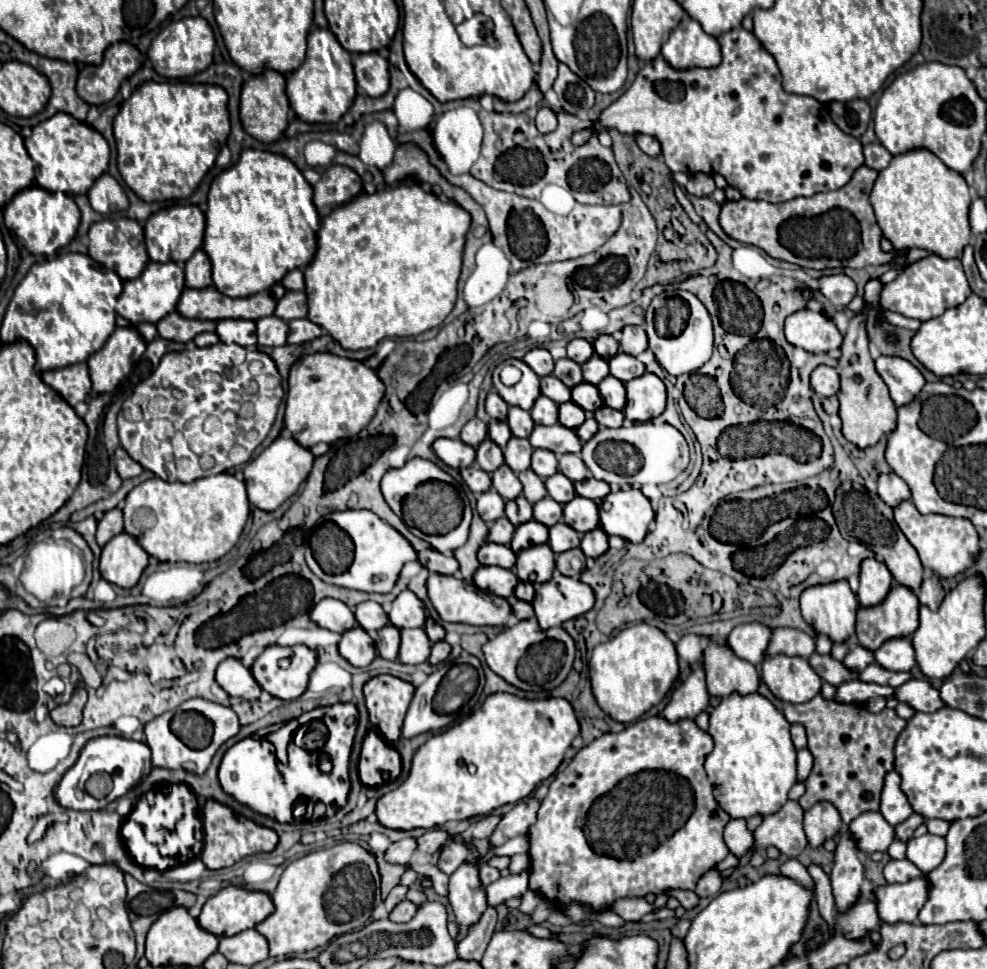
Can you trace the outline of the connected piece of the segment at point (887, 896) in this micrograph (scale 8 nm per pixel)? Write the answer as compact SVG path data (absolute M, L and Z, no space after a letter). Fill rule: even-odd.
M924 878L910 880L906 884L886 884L874 888L878 918L886 924L916 922L916 916L926 902L928 888Z

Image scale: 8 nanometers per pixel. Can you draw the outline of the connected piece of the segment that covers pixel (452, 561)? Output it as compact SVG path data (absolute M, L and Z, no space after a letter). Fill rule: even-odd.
M426 548L424 552L418 552L418 560L430 572L458 574L458 560L454 556L444 556L438 550L434 550L434 548Z

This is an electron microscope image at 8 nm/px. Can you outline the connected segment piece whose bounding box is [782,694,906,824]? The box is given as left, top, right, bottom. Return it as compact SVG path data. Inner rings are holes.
M820 694L806 704L784 704L782 714L788 722L806 728L808 750L814 756L812 772L806 778L806 792L798 800L804 810L826 800L840 812L842 822L850 824L862 812L880 808L884 776L894 768L894 744L906 720L890 708L872 714L860 704L838 704L824 700Z

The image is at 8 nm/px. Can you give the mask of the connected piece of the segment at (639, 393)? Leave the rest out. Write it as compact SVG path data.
M642 374L626 384L628 400L624 416L632 422L648 422L666 408L666 386L656 374Z

